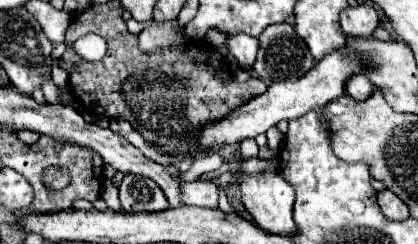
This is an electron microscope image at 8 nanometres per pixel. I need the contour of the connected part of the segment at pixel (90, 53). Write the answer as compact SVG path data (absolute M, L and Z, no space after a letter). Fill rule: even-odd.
M88 34L88 36L78 38L78 42L72 44L72 50L80 58L92 62L92 60L100 60L106 54L106 42L96 34Z

